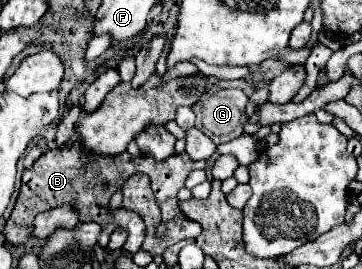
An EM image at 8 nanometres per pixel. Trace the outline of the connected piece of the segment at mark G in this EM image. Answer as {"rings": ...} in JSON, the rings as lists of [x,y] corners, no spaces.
{"rings":[[[238,88],[218,90],[214,94],[206,92],[192,106],[196,112],[196,128],[216,146],[242,136],[244,124],[248,122],[246,100],[244,90]]]}

